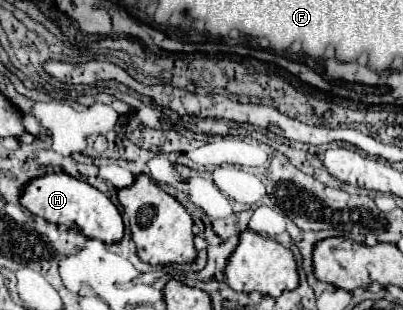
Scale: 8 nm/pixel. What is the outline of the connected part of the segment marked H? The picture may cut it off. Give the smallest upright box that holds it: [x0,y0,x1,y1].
[20,173,124,245]

